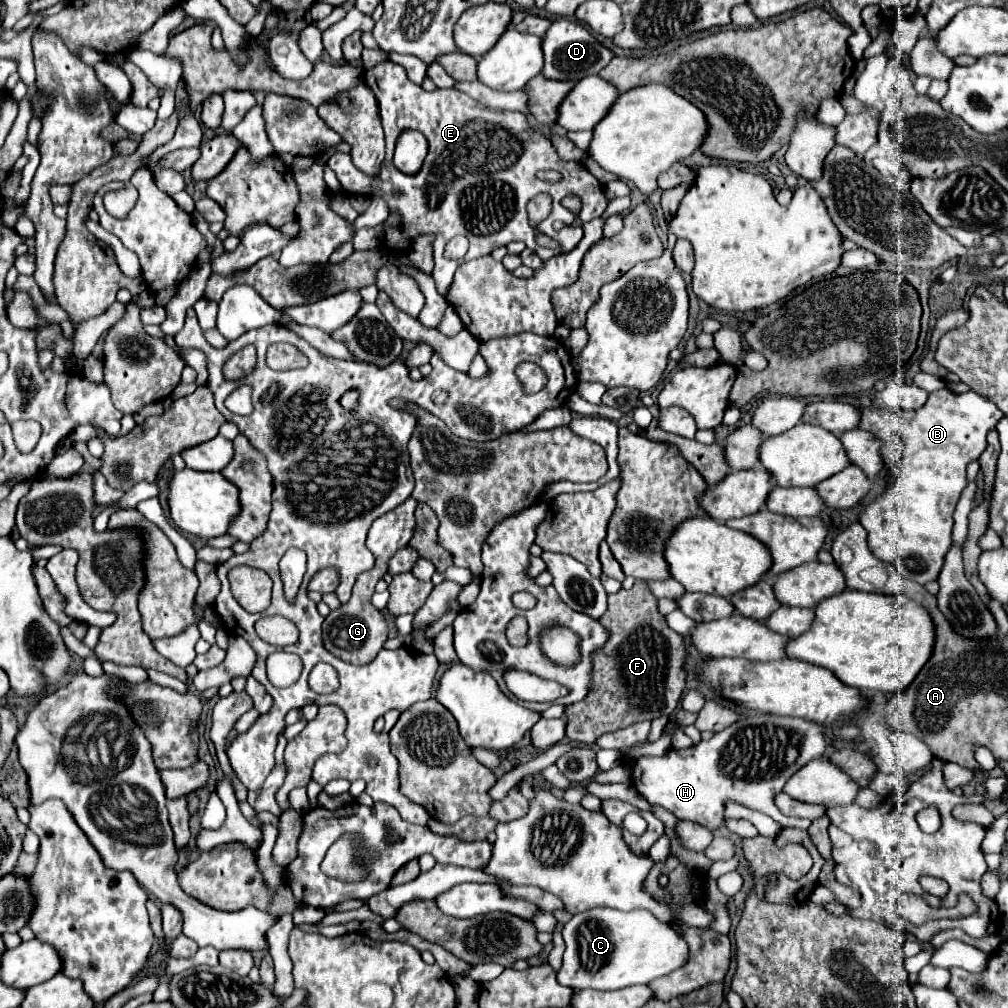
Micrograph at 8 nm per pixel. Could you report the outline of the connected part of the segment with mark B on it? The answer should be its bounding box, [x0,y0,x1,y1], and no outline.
[857,389,1003,585]

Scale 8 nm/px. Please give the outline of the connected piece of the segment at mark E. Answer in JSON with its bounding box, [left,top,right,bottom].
[327,61,607,301]

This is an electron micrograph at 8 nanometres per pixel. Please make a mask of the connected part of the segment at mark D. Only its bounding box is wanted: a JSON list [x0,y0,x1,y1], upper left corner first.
[541,19,613,81]

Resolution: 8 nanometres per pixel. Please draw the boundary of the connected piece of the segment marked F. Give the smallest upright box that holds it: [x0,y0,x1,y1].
[565,581,685,745]

